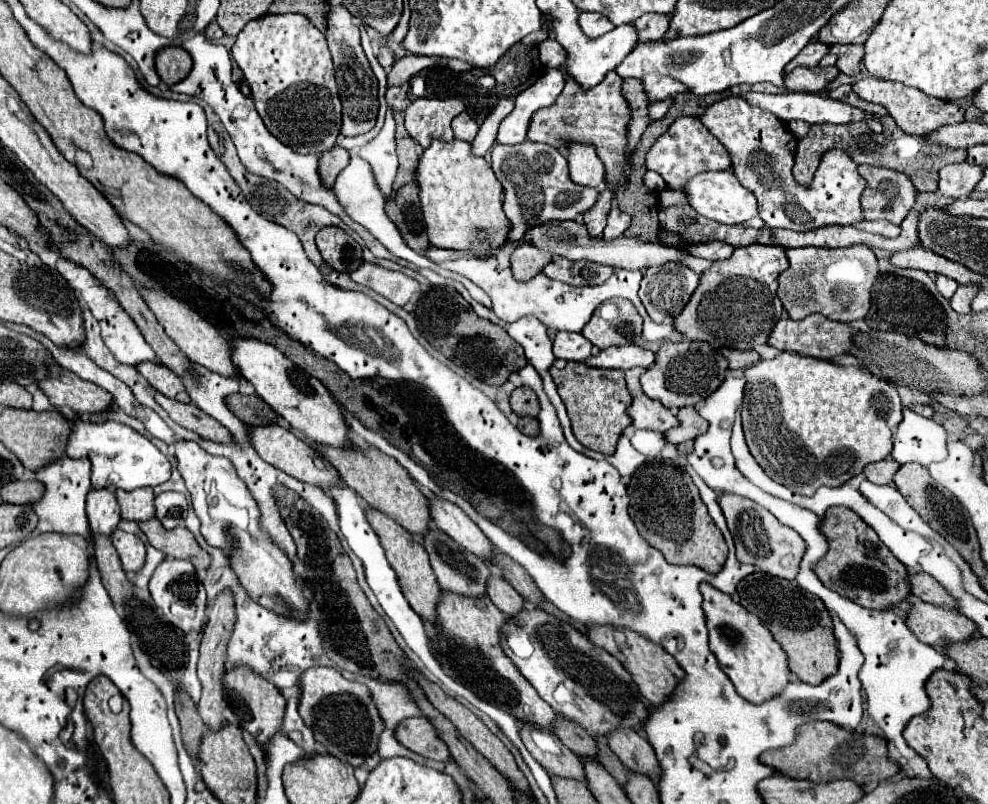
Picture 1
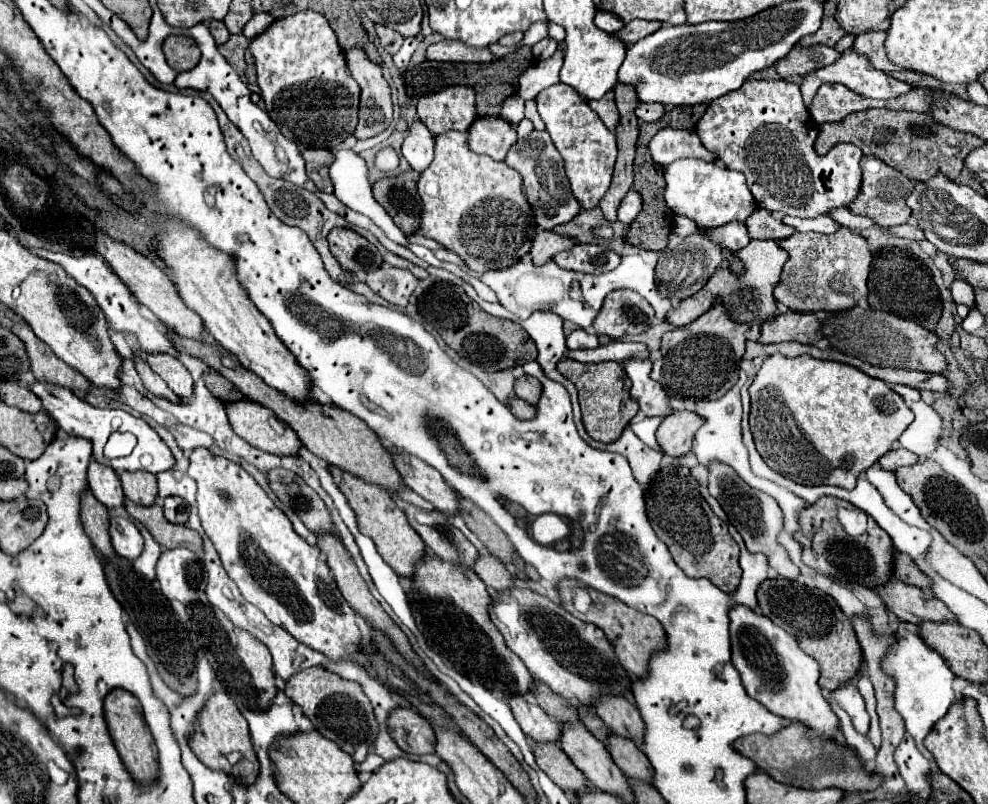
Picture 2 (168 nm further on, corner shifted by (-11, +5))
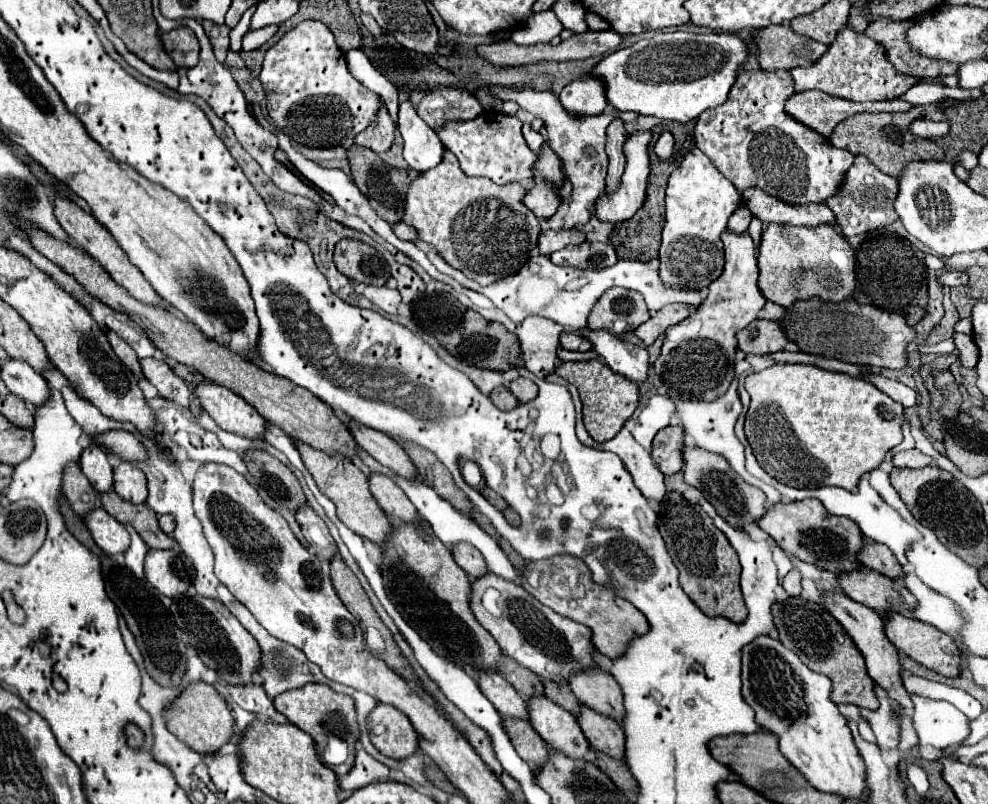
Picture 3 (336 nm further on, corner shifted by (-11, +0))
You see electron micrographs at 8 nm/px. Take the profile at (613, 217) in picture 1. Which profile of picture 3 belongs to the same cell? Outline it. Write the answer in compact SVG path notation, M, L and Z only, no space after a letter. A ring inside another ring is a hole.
M637 132L627 138L625 142L627 164L621 178L621 186L611 196L601 194L595 206L595 214L601 220L619 224L633 218L633 214L643 206L649 176L649 156L647 156L649 140L651 140L649 132L643 134Z

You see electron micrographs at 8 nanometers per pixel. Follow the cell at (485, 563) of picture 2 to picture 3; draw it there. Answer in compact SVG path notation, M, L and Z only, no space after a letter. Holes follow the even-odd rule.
M465 542L457 544L453 548L453 558L467 572L467 576L471 580L477 580L477 578L481 578L481 576L485 576L489 572L483 554L475 546L471 546L471 544L465 544Z

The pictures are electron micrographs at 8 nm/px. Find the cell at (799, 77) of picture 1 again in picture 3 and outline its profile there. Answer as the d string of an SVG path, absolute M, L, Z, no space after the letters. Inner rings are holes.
M767 26L755 34L759 36L759 64L767 72L813 66L827 52L825 44L801 38L787 26Z

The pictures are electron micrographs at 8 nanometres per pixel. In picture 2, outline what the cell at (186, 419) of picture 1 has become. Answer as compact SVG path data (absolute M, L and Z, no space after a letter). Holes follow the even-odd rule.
M135 355L135 357L133 357L133 361L135 361L135 369L137 369L137 373L139 373L139 377L141 377L143 385L145 385L153 395L167 397L167 399L171 399L171 401L179 401L179 399L177 399L177 395L175 395L175 393L171 393L171 389L165 385L165 381L163 381L157 373L153 373L153 371L149 369L149 365L147 365L147 361L145 361L145 359L141 359L139 355Z

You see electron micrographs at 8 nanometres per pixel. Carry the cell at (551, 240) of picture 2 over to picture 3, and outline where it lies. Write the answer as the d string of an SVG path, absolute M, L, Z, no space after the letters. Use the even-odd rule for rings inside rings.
M577 228L573 230L547 230L539 236L539 252L551 256L555 250L563 250L565 246L579 246L585 242L585 234Z

